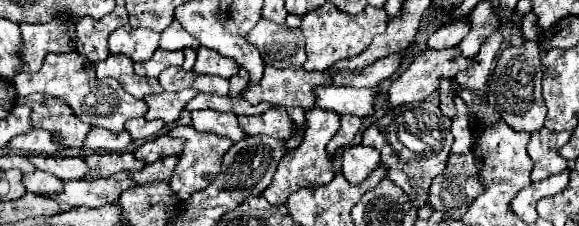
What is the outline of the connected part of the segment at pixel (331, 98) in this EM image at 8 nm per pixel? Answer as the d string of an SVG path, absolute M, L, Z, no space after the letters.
M320 86L316 88L316 106L336 110L338 114L354 114L360 118L374 116L374 98L378 88L350 88L350 86Z

